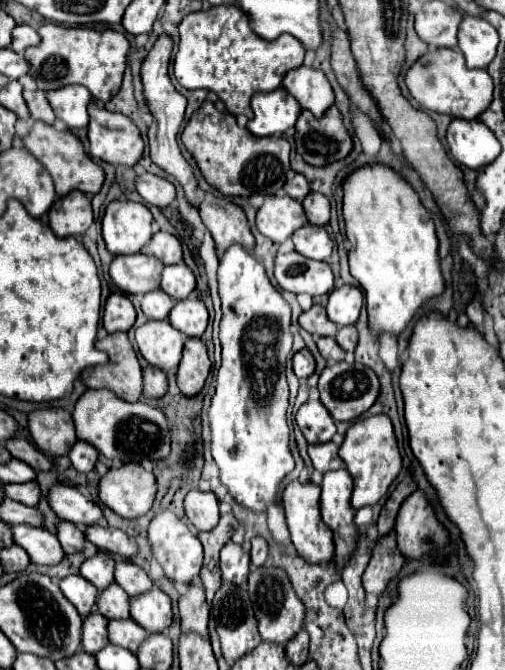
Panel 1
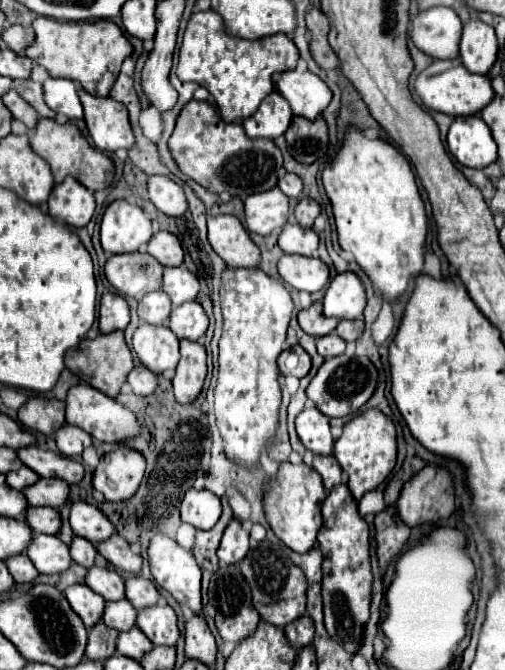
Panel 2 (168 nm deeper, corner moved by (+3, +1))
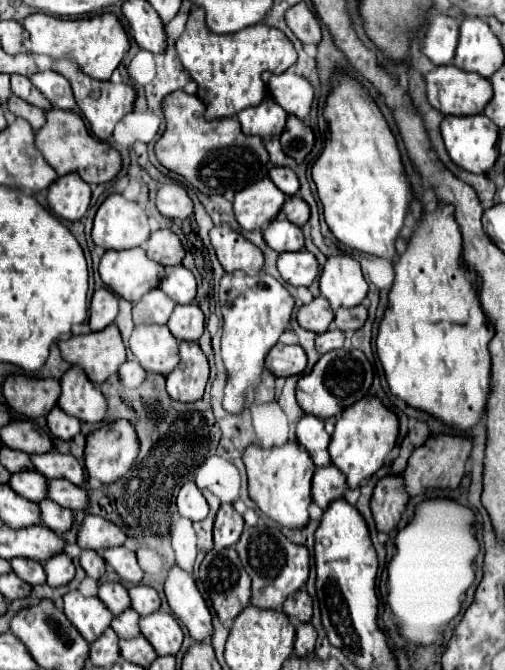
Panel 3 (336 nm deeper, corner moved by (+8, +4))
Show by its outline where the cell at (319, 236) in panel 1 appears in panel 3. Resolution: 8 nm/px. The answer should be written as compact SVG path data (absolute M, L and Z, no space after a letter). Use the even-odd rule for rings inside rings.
M274 219L264 231L266 243L278 251L302 251L304 249L304 233L300 227L290 223L288 219Z

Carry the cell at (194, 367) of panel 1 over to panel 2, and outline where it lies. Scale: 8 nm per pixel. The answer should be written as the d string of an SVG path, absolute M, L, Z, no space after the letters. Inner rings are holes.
M181 340L181 360L173 378L173 392L177 402L189 404L203 390L207 376L207 354L205 346L191 340Z

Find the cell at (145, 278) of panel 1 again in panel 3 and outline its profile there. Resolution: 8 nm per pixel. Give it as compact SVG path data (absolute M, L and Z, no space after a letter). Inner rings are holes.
M144 249L106 251L100 259L102 281L120 297L136 303L144 293L158 287L162 265L152 261Z

